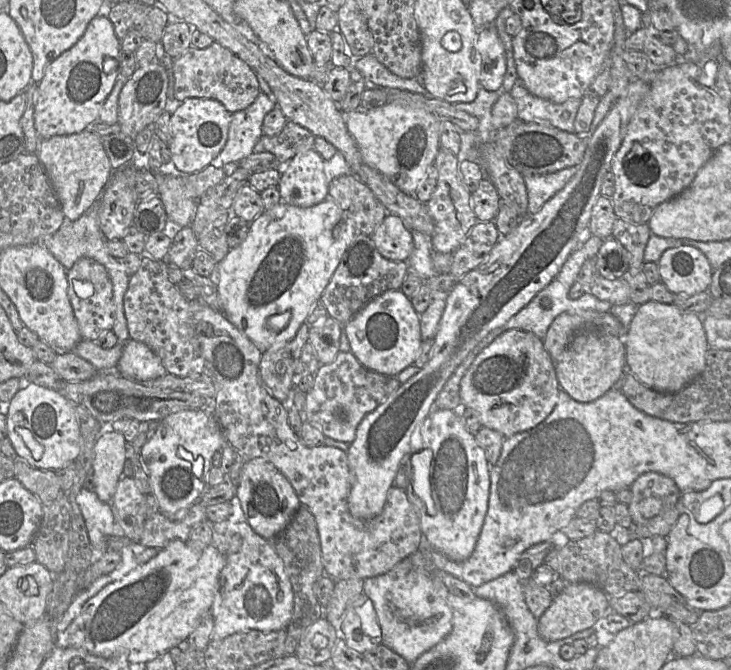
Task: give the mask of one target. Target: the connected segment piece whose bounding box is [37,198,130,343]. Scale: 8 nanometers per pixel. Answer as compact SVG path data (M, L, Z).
M99 198L76 220L65 223L54 233L45 235L40 242L62 265L69 270L74 263L83 257L92 258L102 264L108 272L113 287L113 301L115 305L115 322L113 332L118 343L124 343L129 337L127 321L124 313L124 294L128 288L129 277L118 259L110 255L106 248L108 240L100 229L98 222Z

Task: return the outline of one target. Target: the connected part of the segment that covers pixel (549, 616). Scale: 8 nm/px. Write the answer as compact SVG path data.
M585 582L569 583L561 593L554 595L550 606L538 618L538 633L546 641L568 638L592 628L608 612L610 612L609 596L602 589Z

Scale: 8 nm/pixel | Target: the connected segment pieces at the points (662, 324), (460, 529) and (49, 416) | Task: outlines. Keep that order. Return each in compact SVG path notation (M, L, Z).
M647 301L636 307L624 335L626 372L660 393L677 393L695 380L705 369L709 345L702 316L687 313L673 304Z
M434 409L417 428L411 440L411 468L407 497L420 516L423 538L433 550L454 561L467 560L473 553L489 506L490 465L475 436L464 426L455 410Z
M33 382L18 390L6 414L7 436L18 456L42 470L58 470L71 464L78 457L83 442L73 405L59 391Z

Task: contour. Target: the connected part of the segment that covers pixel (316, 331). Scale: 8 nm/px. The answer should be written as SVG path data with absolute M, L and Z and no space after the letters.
M327 316L319 323L310 325L308 341L316 351L317 359L321 364L334 361L340 352L340 335L343 324Z

